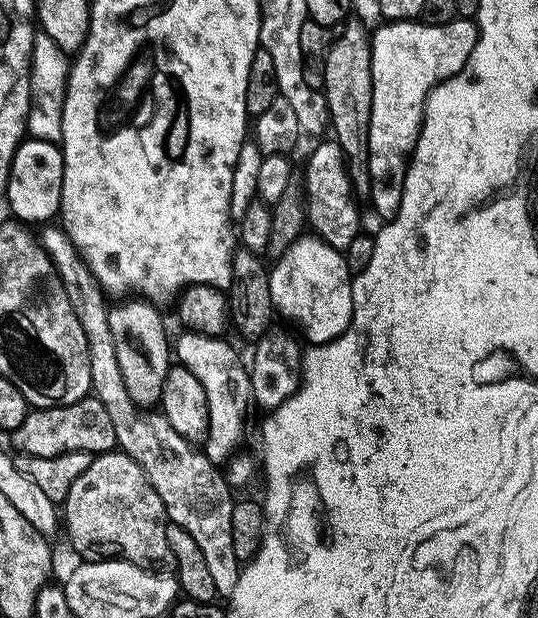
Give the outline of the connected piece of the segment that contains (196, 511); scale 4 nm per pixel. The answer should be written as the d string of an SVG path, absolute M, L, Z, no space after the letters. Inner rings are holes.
M62 228L45 230L43 237L41 235L41 246L59 273L65 295L69 295L69 303L73 303L77 319L81 319L81 327L89 343L91 393L101 403L101 407L105 407L113 423L113 432L117 434L116 446L126 457L137 462L141 471L145 471L153 491L157 491L165 507L168 522L193 535L209 567L216 594L223 599L230 598L233 587L237 587L240 581L241 568L237 555L233 555L231 520L235 501L231 497L232 486L228 485L220 466L215 465L192 442L177 435L173 427L169 427L169 419L165 419L162 412L141 411L141 406L129 397L129 391L125 391L125 379L121 379L121 367L117 367L117 347L113 344L113 331L109 327L108 294Z

